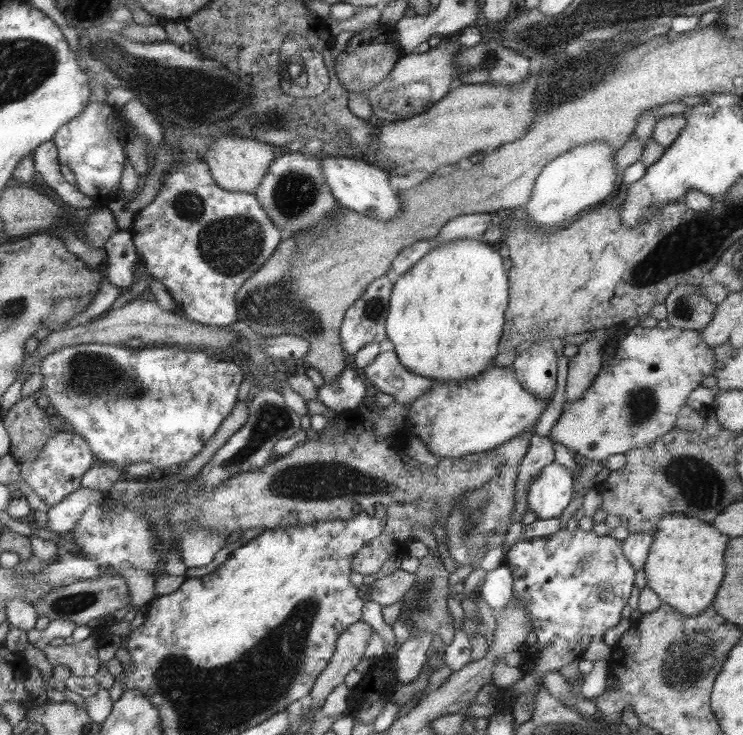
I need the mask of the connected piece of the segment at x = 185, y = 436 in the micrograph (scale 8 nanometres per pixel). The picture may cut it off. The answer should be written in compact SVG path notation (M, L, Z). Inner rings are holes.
M95 342L77 344L47 354L39 371L49 399L48 410L89 443L99 462L117 469L146 462L156 470L178 470L193 459L229 414L241 382L237 364L213 360L203 352L181 352L181 348L174 346L127 350Z

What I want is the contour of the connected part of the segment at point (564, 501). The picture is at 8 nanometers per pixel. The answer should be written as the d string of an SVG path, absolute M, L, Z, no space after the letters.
M551 463L541 471L533 482L529 485L526 492L527 509L535 513L535 518L545 520L558 518L562 510L571 502L574 495L573 471L565 469L565 466L558 463Z

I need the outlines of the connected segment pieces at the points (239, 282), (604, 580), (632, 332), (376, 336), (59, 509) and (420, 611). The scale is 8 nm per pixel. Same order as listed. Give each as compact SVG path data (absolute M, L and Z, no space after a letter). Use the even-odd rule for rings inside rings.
M195 159L191 161L191 163L183 163L181 167L167 172L154 200L133 215L134 217L129 230L131 232L132 242L134 243L134 250L137 252L139 260L141 260L147 272L149 272L157 282L161 282L161 284L165 286L169 296L171 296L173 302L175 302L176 308L179 308L185 315L185 319L211 327L223 328L237 321L238 312L237 302L235 302L235 292L241 289L241 286L246 282L247 278L251 277L251 274L257 272L257 270L267 262L268 258L271 257L271 254L274 253L279 246L279 242L283 240L281 230L276 228L275 223L272 223L272 220L268 218L266 212L262 210L261 204L252 192L231 192L223 190L223 188L218 186L218 183L213 181L209 167L203 160L199 159Z
M563 529L563 530L559 530L557 532L554 532L553 534L549 535L549 536L541 536L541 538L531 538L531 539L522 539L520 538L520 540L517 540L517 542L514 545L511 545L509 547L509 549L507 550L507 552L505 553L504 557L503 557L503 564L506 565L506 567L509 569L509 572L511 572L511 577L513 577L513 599L519 599L519 601L521 601L521 603L523 603L523 607L525 607L525 611L527 611L527 615L529 615L529 621L531 621L531 630L535 633L536 636L536 640L533 644L531 644L531 646L529 646L529 659L523 659L523 663L518 667L520 672L522 673L522 678L519 681L516 681L515 684L511 684L511 686L507 687L507 688L503 688L503 692L511 692L513 694L513 697L510 697L505 703L501 703L498 704L499 705L499 710L508 710L511 711L511 705L513 705L513 703L515 703L515 701L517 700L517 698L522 694L522 693L527 693L528 691L533 691L535 692L534 695L534 701L535 701L535 696L537 694L537 687L535 686L536 683L539 683L543 688L545 688L542 684L542 676L544 675L545 671L547 670L554 670L556 672L558 672L559 668L562 667L564 664L567 663L571 663L574 660L579 660L579 656L581 656L581 652L585 651L585 648L587 648L587 644L589 644L589 642L591 642L591 636L597 636L597 634L603 634L603 632L606 632L607 629L613 628L613 626L617 625L618 622L621 620L621 610L623 610L623 608L625 608L625 604L627 604L627 598L629 598L629 592L631 592L631 586L633 586L634 584L634 572L635 572L635 568L633 566L631 566L631 562L629 560L627 560L626 556L623 554L623 542L621 540L615 540L615 538L611 538L611 536L604 535L604 536L597 536L592 530L589 530L587 532L581 530L581 529L577 529L577 530L573 530L573 532L569 532L569 530Z
M619 326L608 336L601 366L591 386L575 402L564 402L547 438L560 442L575 455L578 461L604 463L614 454L625 454L629 449L645 447L651 440L669 433L674 428L687 395L701 384L701 380L714 374L715 352L707 346L697 330L667 327Z
M387 274L376 278L367 285L365 294L362 294L349 309L342 319L342 327L339 330L339 338L342 340L342 350L345 354L355 354L359 348L369 342L381 342L386 336L385 322L388 314L389 299L394 280Z
M79 488L67 497L63 498L59 504L55 504L48 509L47 521L45 526L49 528L49 532L55 534L65 534L77 525L77 521L81 519L83 511L87 509L87 505L97 505L103 499L107 499L107 490L89 490L89 488Z
M428 552L427 555L418 559L418 567L413 573L415 582L401 597L403 605L396 620L400 620L408 628L409 638L431 632L440 637L443 646L446 646L453 640L452 618L447 608L447 600L450 596L447 586L448 573L443 563L435 557L435 553L437 552Z

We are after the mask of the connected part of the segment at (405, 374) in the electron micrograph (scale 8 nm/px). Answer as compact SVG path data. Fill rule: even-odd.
M391 350L378 353L370 364L359 370L359 374L371 380L377 390L391 394L395 404L410 404L427 394L431 380L405 369Z

